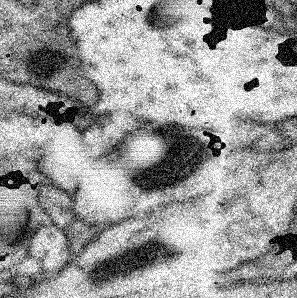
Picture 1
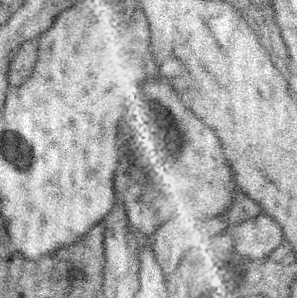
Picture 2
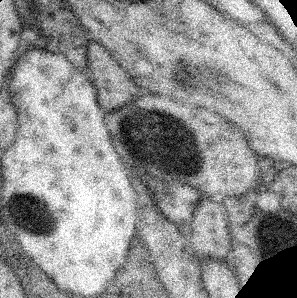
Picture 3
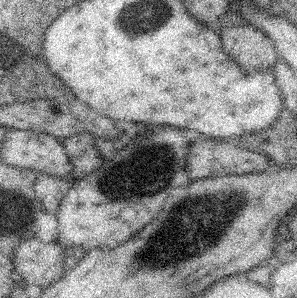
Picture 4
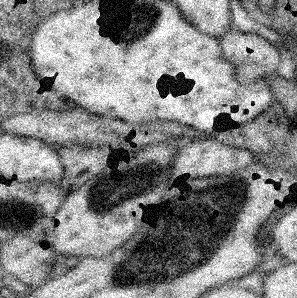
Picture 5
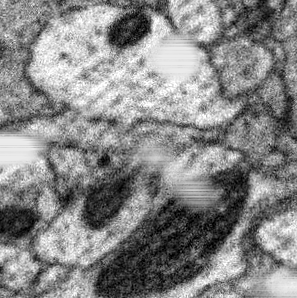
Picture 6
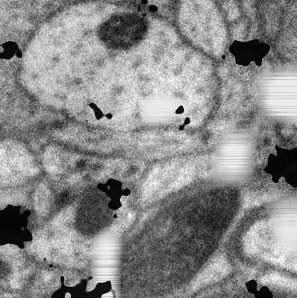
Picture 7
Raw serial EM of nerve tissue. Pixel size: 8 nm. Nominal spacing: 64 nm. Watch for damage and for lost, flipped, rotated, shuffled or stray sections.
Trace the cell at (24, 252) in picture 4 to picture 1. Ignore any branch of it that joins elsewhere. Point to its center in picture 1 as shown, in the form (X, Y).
(49, 246)

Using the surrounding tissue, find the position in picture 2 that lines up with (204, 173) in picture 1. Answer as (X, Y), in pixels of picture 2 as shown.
(148, 85)

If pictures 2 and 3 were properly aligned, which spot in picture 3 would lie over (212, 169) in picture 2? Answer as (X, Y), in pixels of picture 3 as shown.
(218, 148)

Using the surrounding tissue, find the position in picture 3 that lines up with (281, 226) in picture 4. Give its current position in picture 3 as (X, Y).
(153, 3)

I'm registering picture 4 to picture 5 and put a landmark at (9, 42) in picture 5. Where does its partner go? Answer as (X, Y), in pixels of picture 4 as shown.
(17, 47)

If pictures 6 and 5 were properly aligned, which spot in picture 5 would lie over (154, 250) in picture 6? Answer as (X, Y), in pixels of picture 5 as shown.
(155, 250)

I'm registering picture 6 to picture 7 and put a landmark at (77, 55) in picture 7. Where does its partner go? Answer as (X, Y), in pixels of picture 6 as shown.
(80, 55)

